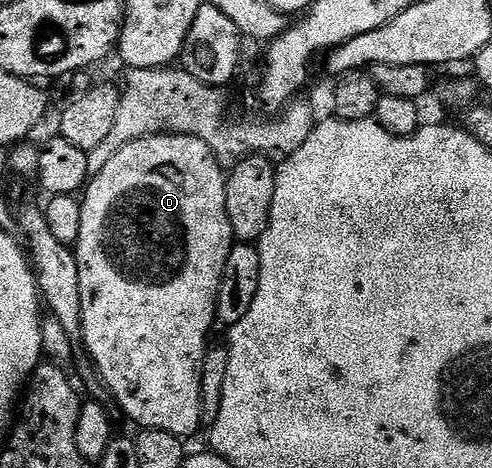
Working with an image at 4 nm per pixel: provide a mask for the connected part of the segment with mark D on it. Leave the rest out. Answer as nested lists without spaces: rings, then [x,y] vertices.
[[[162,134],[142,137],[121,146],[121,150],[102,167],[101,172],[90,177],[81,196],[81,234],[73,245],[73,251],[79,263],[81,274],[81,318],[83,334],[81,343],[87,347],[95,368],[101,379],[107,383],[113,399],[119,408],[140,429],[165,430],[180,438],[188,438],[204,423],[203,403],[201,402],[201,373],[203,356],[209,347],[212,335],[211,323],[216,323],[215,307],[217,290],[221,286],[221,274],[225,270],[225,258],[236,244],[233,226],[227,213],[227,176],[218,165],[214,152],[201,138],[188,135]]]

